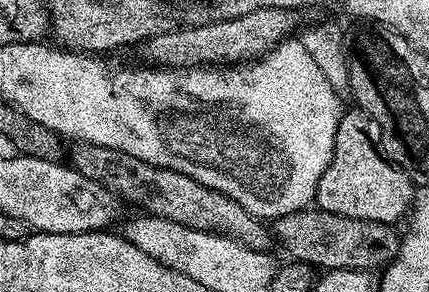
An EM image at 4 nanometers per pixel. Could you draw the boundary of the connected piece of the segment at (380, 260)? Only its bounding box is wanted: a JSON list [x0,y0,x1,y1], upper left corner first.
[272,210,402,272]

